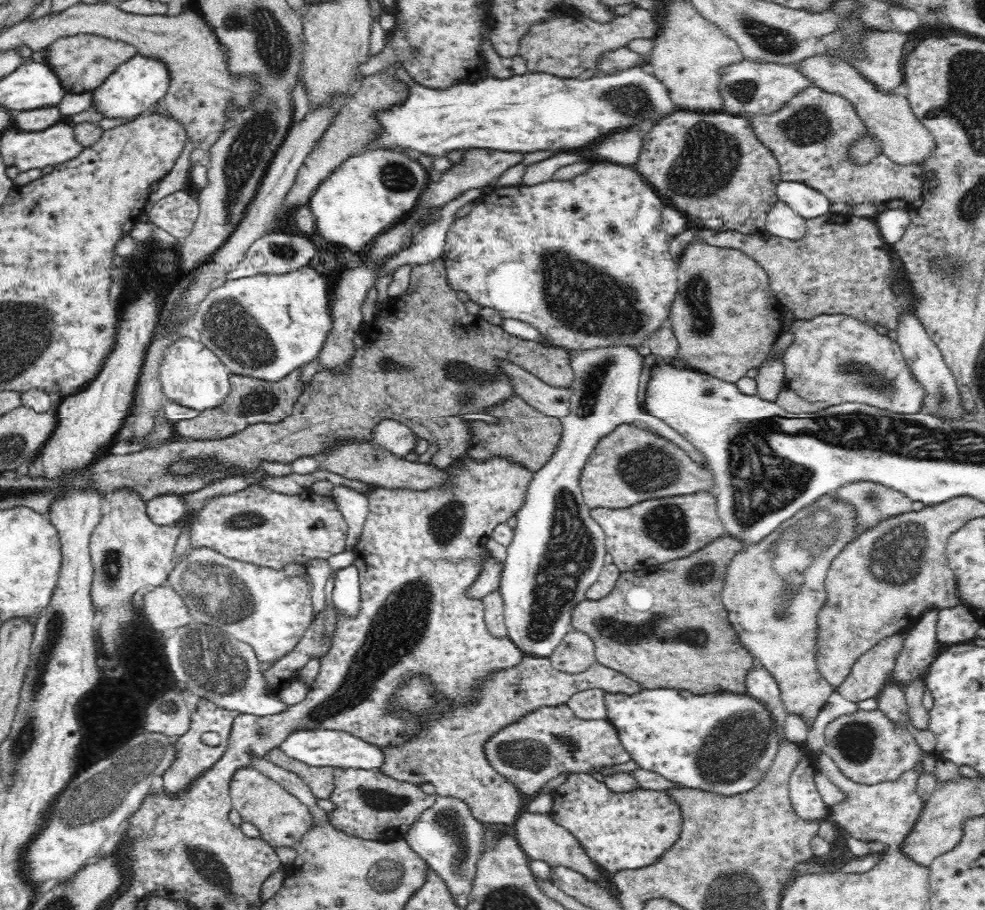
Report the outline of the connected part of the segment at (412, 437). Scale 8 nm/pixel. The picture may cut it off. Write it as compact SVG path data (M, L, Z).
M382 420L372 430L371 442L398 458L412 458L419 438L409 427L396 420Z

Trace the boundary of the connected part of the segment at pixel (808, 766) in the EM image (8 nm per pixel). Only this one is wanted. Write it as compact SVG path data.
M805 742L798 745L803 749L803 757L789 778L790 802L802 820L820 818L827 821L830 817L830 807L823 801L815 783L818 771L816 755L805 747Z

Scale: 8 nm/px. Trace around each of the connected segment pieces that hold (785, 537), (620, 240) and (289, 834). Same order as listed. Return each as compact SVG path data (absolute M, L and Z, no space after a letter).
M832 495L821 497L816 503L796 512L792 518L784 520L758 544L744 547L744 550L730 561L722 587L721 599L740 644L753 656L757 664L774 677L784 708L788 713L802 716L808 723L808 730L834 688L824 680L816 667L818 616L826 600L826 576L836 555L854 539L856 517L851 504L843 504Z
M601 160L600 162L591 164L586 169L586 172L583 172L570 180L550 180L548 182L542 182L532 186L520 184L508 187L494 187L488 194L478 197L475 201L477 202L476 206L474 206L467 215L464 215L462 218L457 218L452 223L452 226L450 226L442 256L446 267L447 283L450 285L450 288L453 288L464 299L470 299L472 302L478 303L481 307L486 306L486 308L495 308L504 319L516 319L531 324L534 328L537 328L540 331L542 336L545 336L545 338L547 338L547 340L556 347L562 347L574 351L588 351L596 347L609 347L616 345L633 346L636 348L640 343L646 342L649 336L657 328L660 328L664 323L668 323L671 304L675 299L677 291L676 272L679 270L679 263L673 260L671 252L669 251L668 234L664 231L661 217L662 211L666 206L668 206L668 204L657 194L657 191L648 183L648 180L645 179L634 166L621 165L616 162Z
M254 767L237 768L229 784L231 803L243 822L250 823L260 831L260 838L272 849L296 847L317 821L308 805L284 790L280 784Z

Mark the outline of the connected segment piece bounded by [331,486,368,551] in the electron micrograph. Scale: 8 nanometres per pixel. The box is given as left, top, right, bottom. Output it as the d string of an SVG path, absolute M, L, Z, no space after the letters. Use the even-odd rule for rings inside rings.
M334 486L331 498L336 502L337 509L344 515L348 523L347 549L352 551L358 542L364 519L368 514L368 499L365 494L346 486Z

